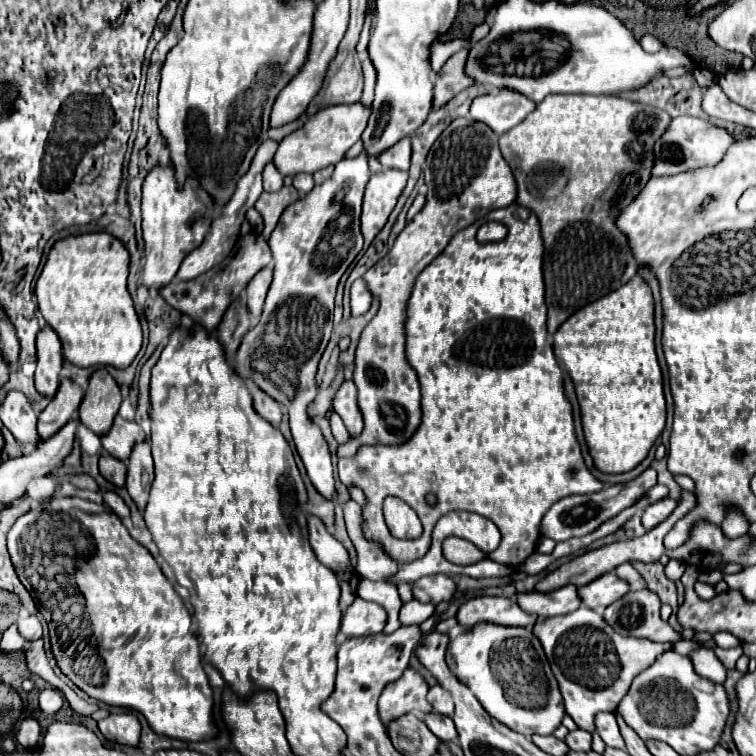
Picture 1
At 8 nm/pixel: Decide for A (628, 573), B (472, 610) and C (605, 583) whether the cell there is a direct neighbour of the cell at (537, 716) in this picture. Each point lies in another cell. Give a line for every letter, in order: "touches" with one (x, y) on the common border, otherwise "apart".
A: apart
B: touches (492, 624)
C: apart

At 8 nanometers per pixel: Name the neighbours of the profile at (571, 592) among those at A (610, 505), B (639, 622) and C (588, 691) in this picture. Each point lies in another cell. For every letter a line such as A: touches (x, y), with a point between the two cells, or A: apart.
A: apart
B: apart
C: touches (561, 615)

